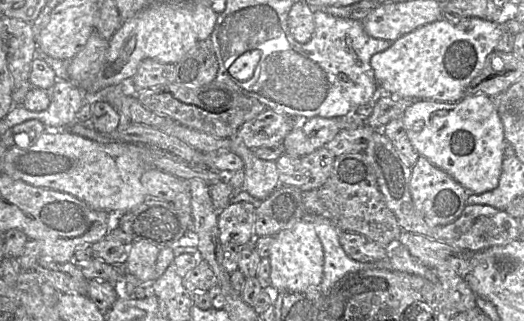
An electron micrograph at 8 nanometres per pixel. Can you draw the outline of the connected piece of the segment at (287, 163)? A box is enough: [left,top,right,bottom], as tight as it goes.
[276,146,335,192]

